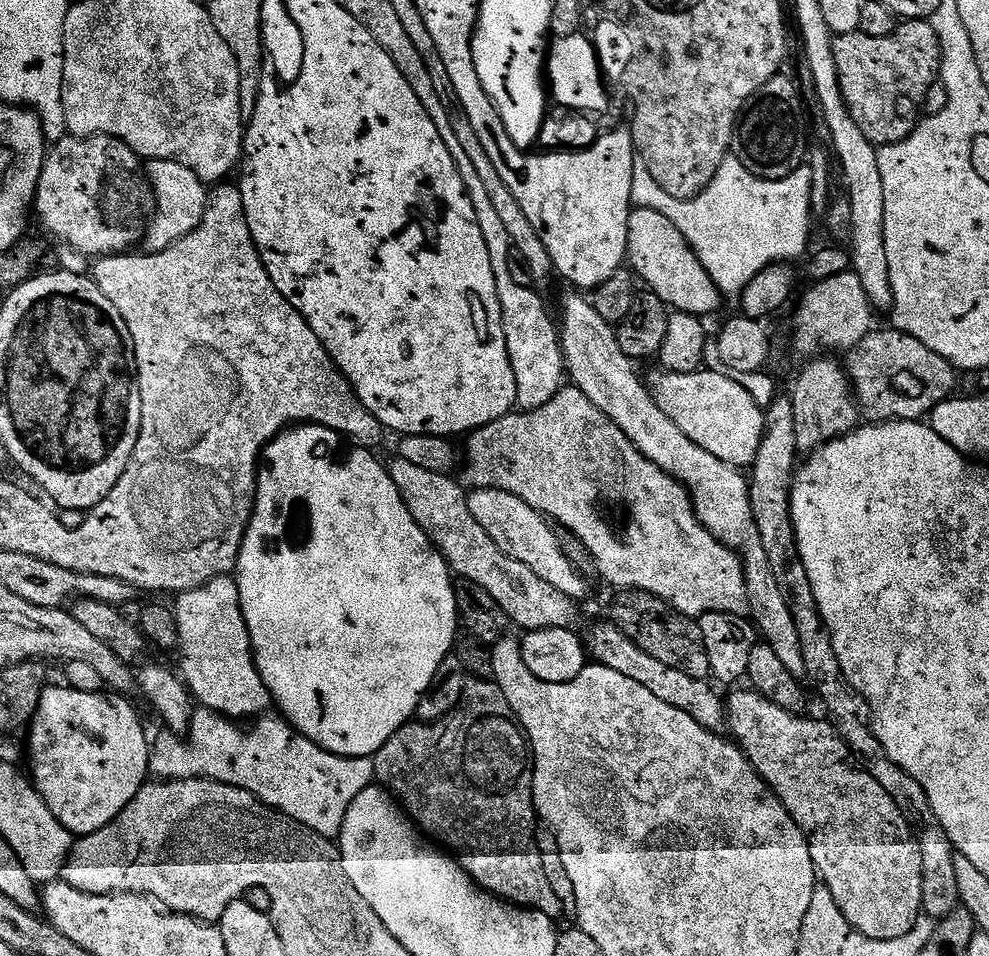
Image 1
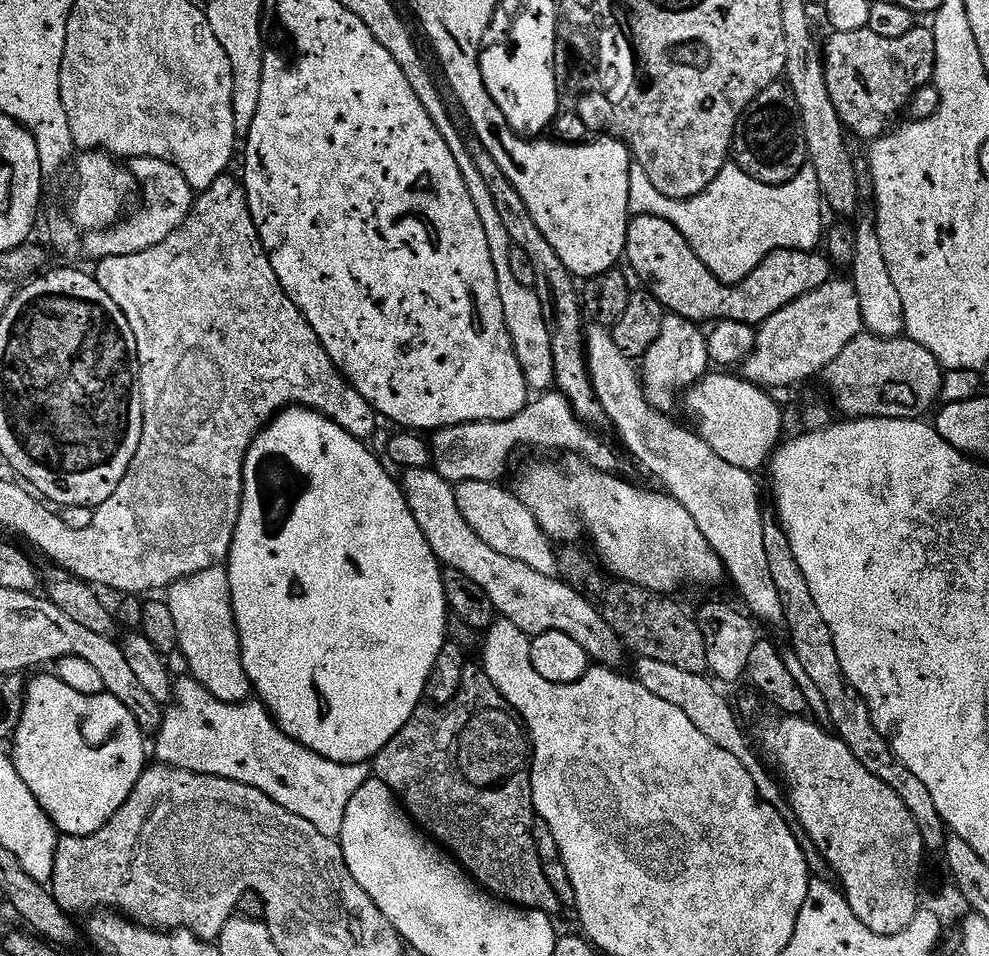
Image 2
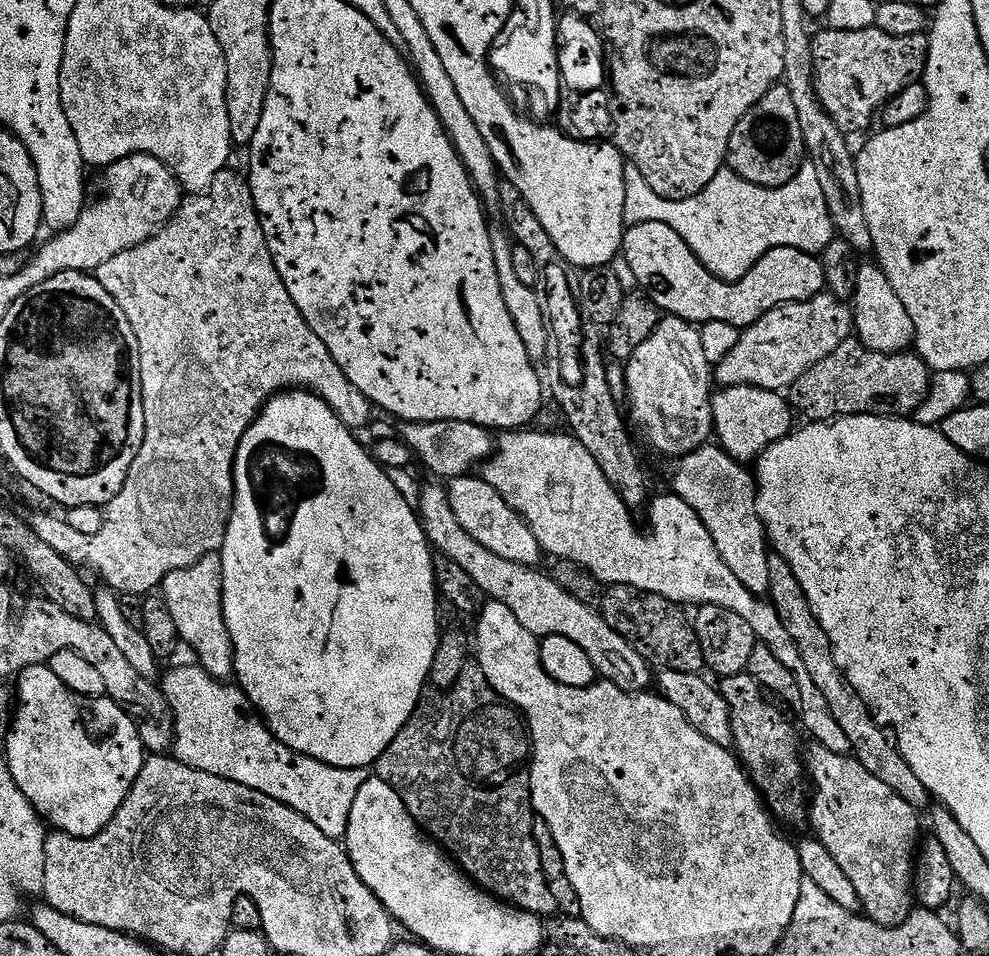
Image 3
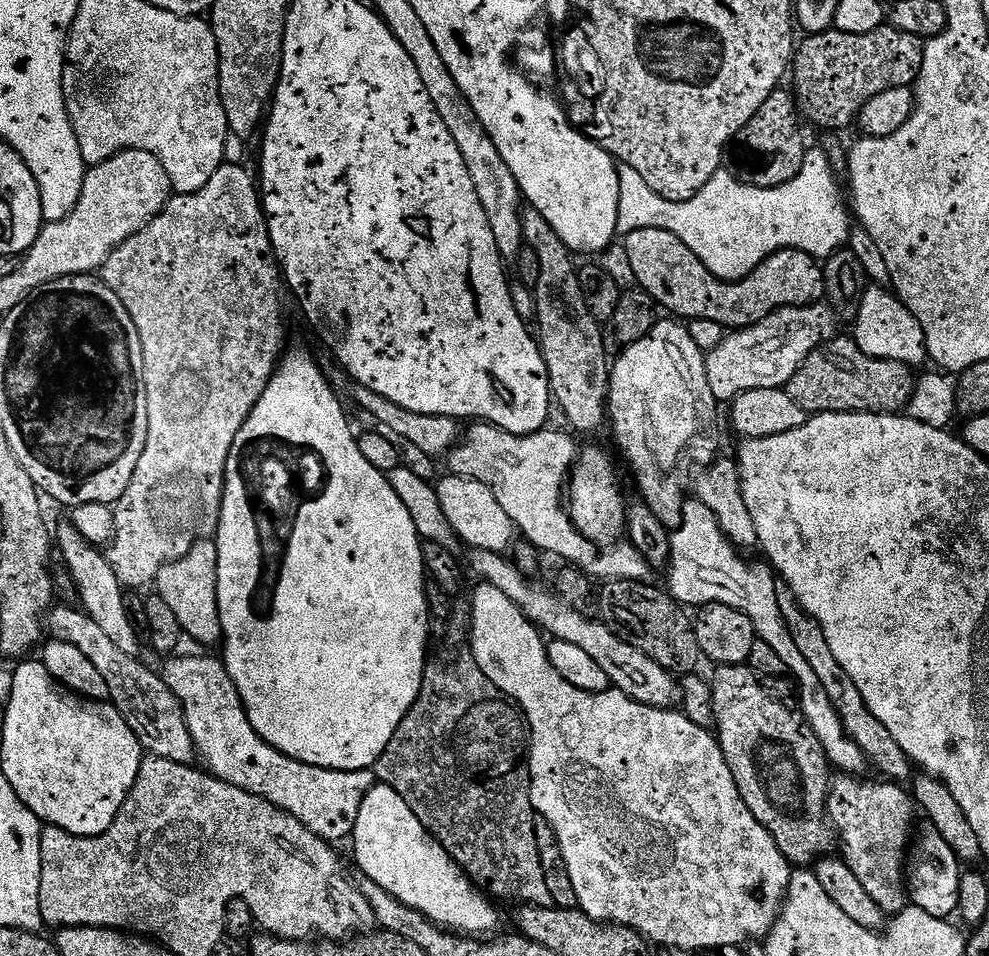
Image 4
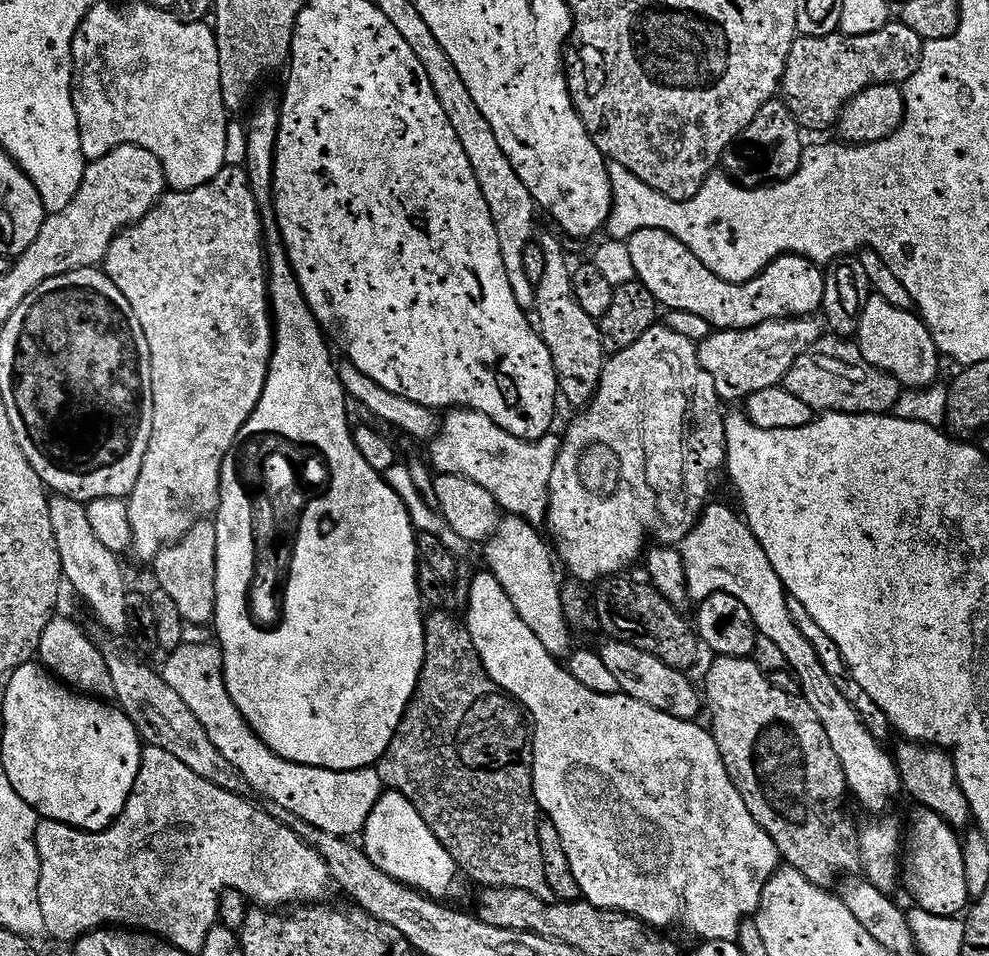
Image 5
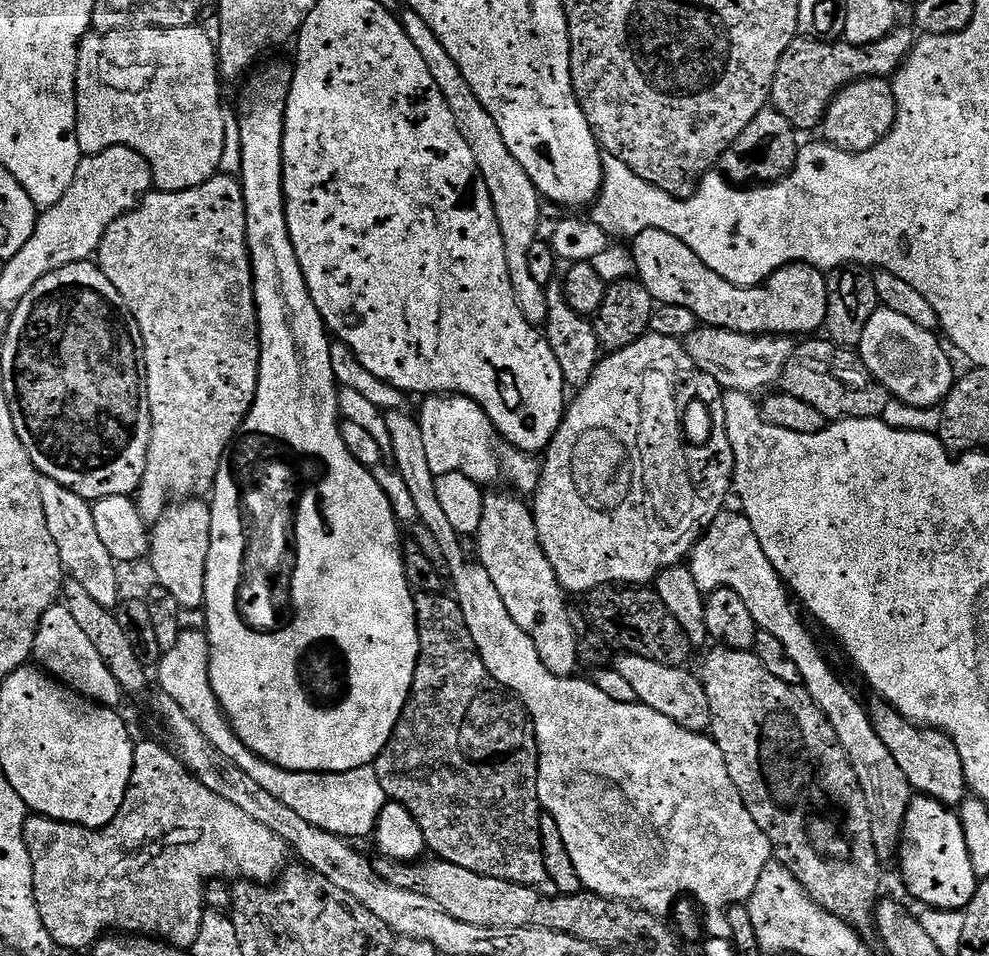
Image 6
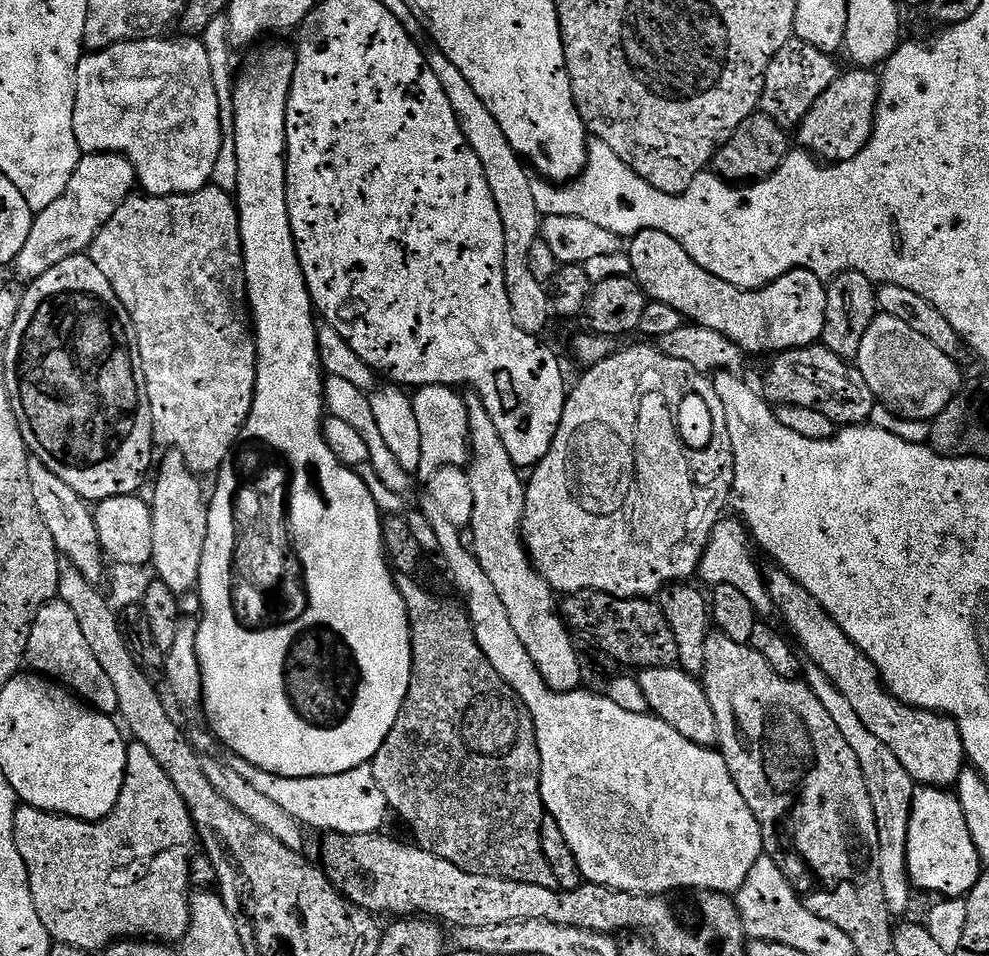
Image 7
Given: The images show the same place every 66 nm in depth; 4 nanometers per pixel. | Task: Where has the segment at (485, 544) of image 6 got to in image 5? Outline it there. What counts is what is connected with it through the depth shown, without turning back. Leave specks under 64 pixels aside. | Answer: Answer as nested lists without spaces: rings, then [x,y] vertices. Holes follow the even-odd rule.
[[[505,515],[483,545],[484,560],[488,563],[485,564],[487,571],[492,572],[498,582],[502,582],[502,590],[506,590],[510,602],[514,602],[514,610],[518,610],[522,622],[534,630],[538,642],[546,646],[551,656],[560,658],[573,647],[574,632],[562,614],[562,580],[556,577],[557,561],[553,549],[552,552],[548,549],[547,542],[540,537],[540,531],[537,525],[526,523],[520,516]]]

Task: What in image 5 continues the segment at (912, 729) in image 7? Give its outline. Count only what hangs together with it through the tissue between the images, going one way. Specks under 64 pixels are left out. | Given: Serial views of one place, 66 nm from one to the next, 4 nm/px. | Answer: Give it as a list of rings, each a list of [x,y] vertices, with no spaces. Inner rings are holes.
[[[904,742],[901,745],[900,749],[895,749],[894,759],[896,769],[900,771],[903,791],[909,792],[917,800],[915,803],[919,807],[938,814],[938,818],[942,818],[951,828],[967,829],[969,827],[967,824],[972,820],[972,811],[966,794],[958,782],[958,774],[951,755],[935,746],[919,742]]]

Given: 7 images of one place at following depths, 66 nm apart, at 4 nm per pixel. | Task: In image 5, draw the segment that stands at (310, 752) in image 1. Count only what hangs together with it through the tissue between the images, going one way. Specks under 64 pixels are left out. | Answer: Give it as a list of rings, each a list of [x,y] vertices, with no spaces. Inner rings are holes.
[[[185,642],[167,653],[162,675],[166,686],[175,690],[178,698],[190,706],[194,718],[208,735],[212,745],[226,758],[246,781],[249,789],[268,799],[269,805],[282,806],[290,814],[305,820],[310,826],[326,834],[352,838],[363,833],[370,810],[382,794],[380,773],[375,767],[359,768],[353,772],[335,772],[329,768],[315,768],[295,764],[270,750],[252,732],[238,706],[224,686],[223,657],[215,643],[191,644]]]

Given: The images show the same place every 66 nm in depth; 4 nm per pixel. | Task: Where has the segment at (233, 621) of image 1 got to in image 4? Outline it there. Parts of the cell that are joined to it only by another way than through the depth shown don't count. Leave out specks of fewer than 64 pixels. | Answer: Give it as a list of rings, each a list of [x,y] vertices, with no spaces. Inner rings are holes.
[[[215,539],[199,540],[188,553],[164,564],[154,581],[155,591],[170,605],[178,617],[178,626],[185,637],[200,644],[219,645],[224,639],[218,610],[218,550]]]

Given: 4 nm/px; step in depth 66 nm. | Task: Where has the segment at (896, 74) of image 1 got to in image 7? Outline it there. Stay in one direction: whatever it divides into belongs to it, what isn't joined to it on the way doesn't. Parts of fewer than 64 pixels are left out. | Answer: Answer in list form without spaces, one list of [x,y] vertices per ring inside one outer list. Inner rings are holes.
[[[790,39],[778,54],[770,62],[764,79],[764,89],[760,95],[759,111],[764,112],[774,122],[778,122],[785,130],[795,129],[810,114],[810,106],[830,90],[830,82],[840,77],[841,69],[831,55],[818,46],[810,46],[810,42],[802,42],[798,39]]]

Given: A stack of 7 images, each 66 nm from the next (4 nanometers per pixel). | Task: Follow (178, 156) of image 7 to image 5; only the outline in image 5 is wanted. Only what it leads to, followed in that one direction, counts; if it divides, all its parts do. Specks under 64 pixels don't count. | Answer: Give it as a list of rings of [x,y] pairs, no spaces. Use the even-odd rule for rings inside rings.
[[[150,2],[144,4],[124,4],[115,8],[112,4],[93,3],[86,18],[78,26],[72,43],[72,101],[78,114],[78,126],[82,138],[82,154],[85,161],[91,162],[110,154],[123,144],[142,146],[142,150],[150,150],[158,162],[162,162],[164,179],[167,187],[173,192],[189,192],[206,182],[210,182],[226,166],[226,130],[230,123],[228,107],[222,102],[222,66],[218,62],[218,42],[216,33],[204,22],[185,22],[174,12],[165,12]]]

